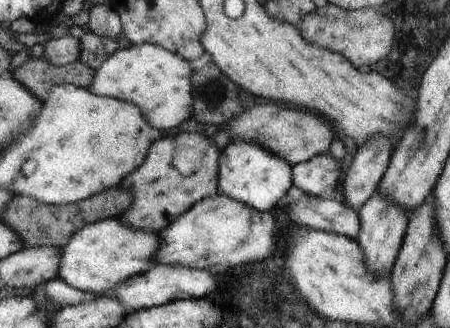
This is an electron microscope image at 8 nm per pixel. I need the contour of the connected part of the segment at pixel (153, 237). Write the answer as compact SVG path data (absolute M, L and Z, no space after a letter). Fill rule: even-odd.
M115 217L101 220L74 233L70 243L63 246L59 278L84 292L109 293L111 289L125 285L127 281L153 269L161 249L162 238L158 232L134 229Z

